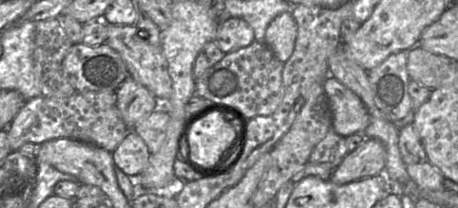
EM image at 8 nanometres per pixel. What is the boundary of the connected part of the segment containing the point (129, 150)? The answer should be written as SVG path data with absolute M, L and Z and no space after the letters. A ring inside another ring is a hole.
M133 130L112 152L115 167L129 177L138 177L147 167L151 152L144 140Z

